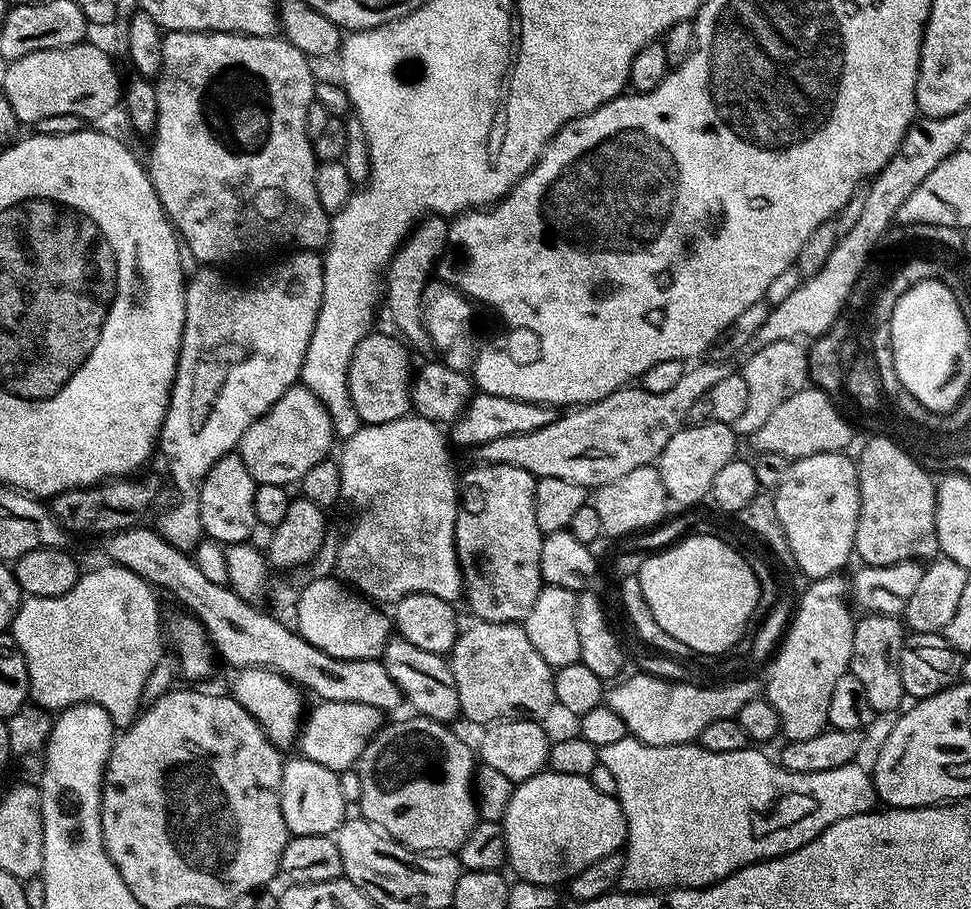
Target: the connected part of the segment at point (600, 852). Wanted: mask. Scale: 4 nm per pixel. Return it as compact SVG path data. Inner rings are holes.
M551 770L539 772L529 780L521 780L513 787L502 823L508 851L507 867L512 867L519 879L535 884L563 885L572 880L574 874L582 874L590 862L598 862L598 858L606 858L606 854L621 851L628 839L624 811L615 796L594 790L586 776L558 774Z

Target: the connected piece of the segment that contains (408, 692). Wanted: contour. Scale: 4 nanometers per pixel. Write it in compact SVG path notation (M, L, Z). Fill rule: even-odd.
M394 634L386 642L382 663L386 666L386 674L394 678L394 686L398 686L401 697L412 707L415 715L441 722L452 722L455 716L461 715L452 665L444 656L430 654L430 650L421 650L411 642L406 642L406 638Z

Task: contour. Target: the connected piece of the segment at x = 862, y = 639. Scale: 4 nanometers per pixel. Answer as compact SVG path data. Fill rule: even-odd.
M864 614L855 621L855 626L850 671L866 689L866 698L870 702L873 713L892 711L895 713L897 711L895 708L906 700L900 673L900 651L906 639L905 625L895 616Z

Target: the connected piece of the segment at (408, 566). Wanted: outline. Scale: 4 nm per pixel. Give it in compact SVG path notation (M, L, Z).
M409 414L398 418L394 422L382 422L381 424L364 424L348 440L343 441L338 463L342 474L341 497L349 500L354 507L360 508L352 529L345 534L344 540L339 541L336 549L336 572L343 583L351 586L361 596L367 596L369 600L380 606L395 605L397 600L403 596L418 594L434 594L434 598L442 598L449 602L456 602L461 599L464 591L464 579L460 573L460 563L456 557L456 539L454 538L454 526L456 525L456 510L458 507L458 476L452 473L452 456L448 453L449 441L442 433L441 425L430 422L426 418Z

